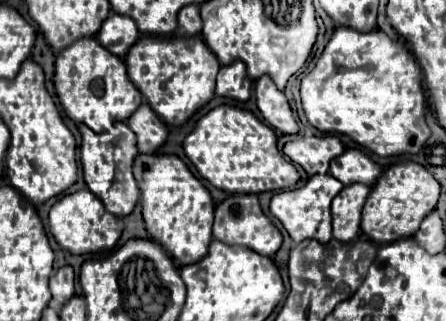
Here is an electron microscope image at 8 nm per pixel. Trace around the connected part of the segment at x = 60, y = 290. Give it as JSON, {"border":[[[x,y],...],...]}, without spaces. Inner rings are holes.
{"border":[[[62,267],[50,277],[50,293],[52,299],[64,305],[74,295],[74,273],[72,267]]]}

